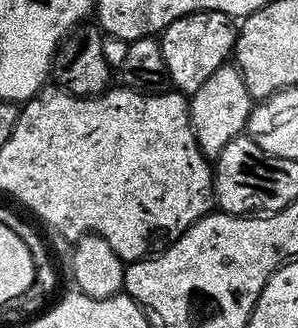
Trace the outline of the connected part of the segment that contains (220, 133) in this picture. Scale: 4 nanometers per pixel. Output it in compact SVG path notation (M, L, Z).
M224 64L217 68L217 72L213 72L213 76L209 76L201 88L197 88L197 92L189 95L189 120L197 144L207 159L218 158L229 140L240 137L246 131L252 105L253 99L249 88L245 88L243 74L234 64Z

